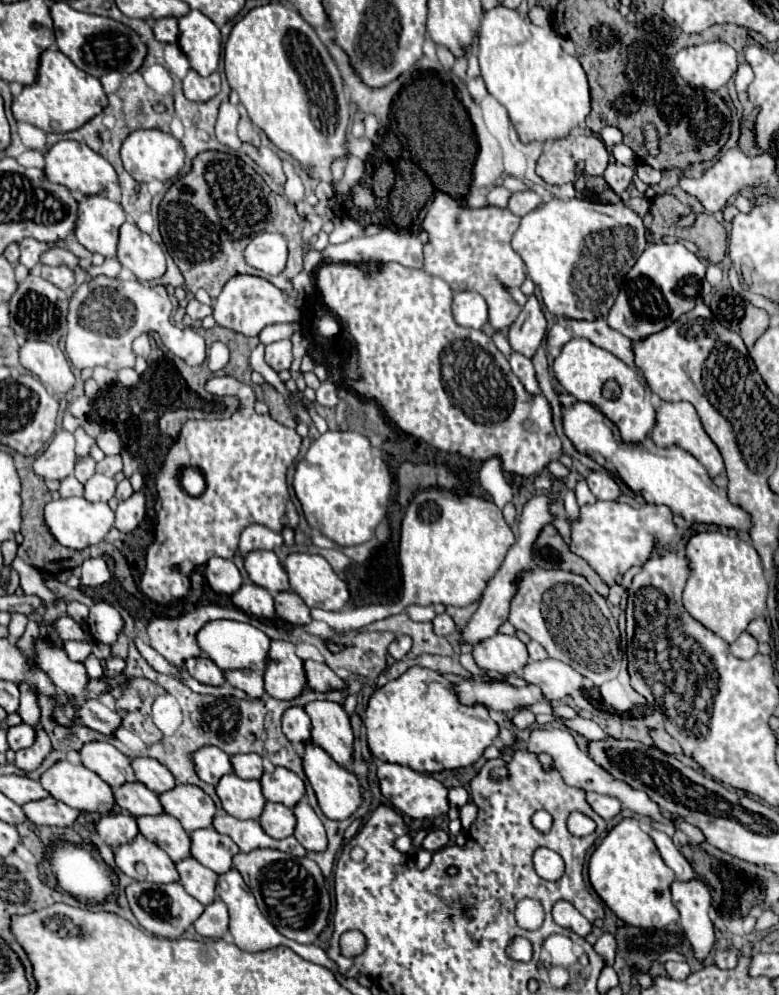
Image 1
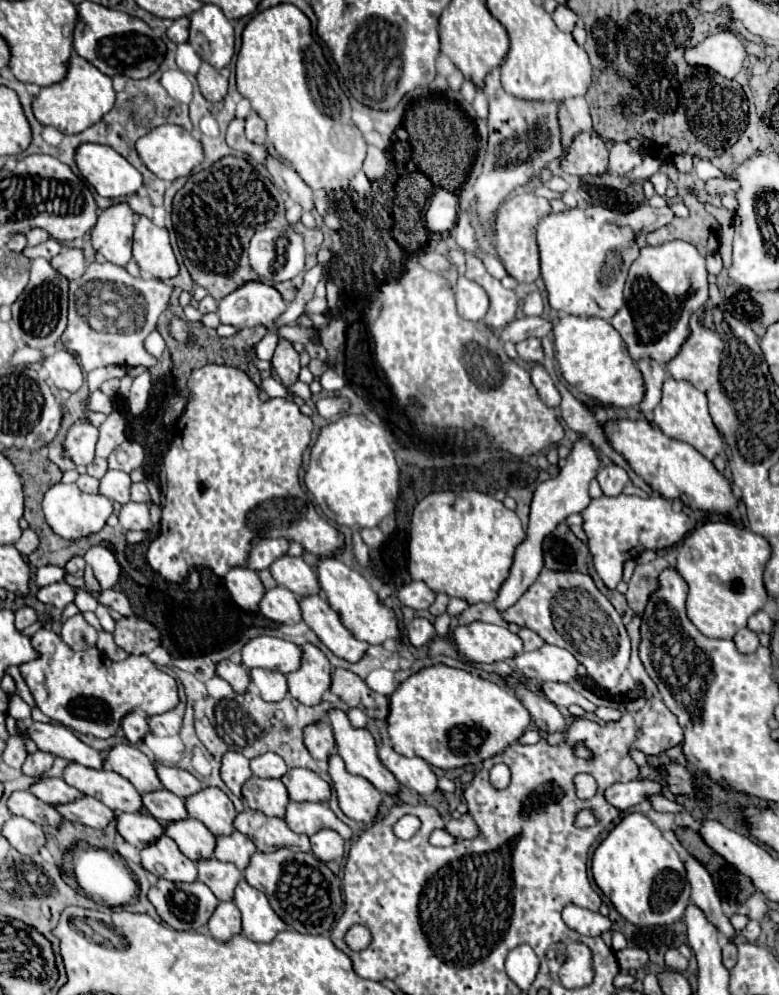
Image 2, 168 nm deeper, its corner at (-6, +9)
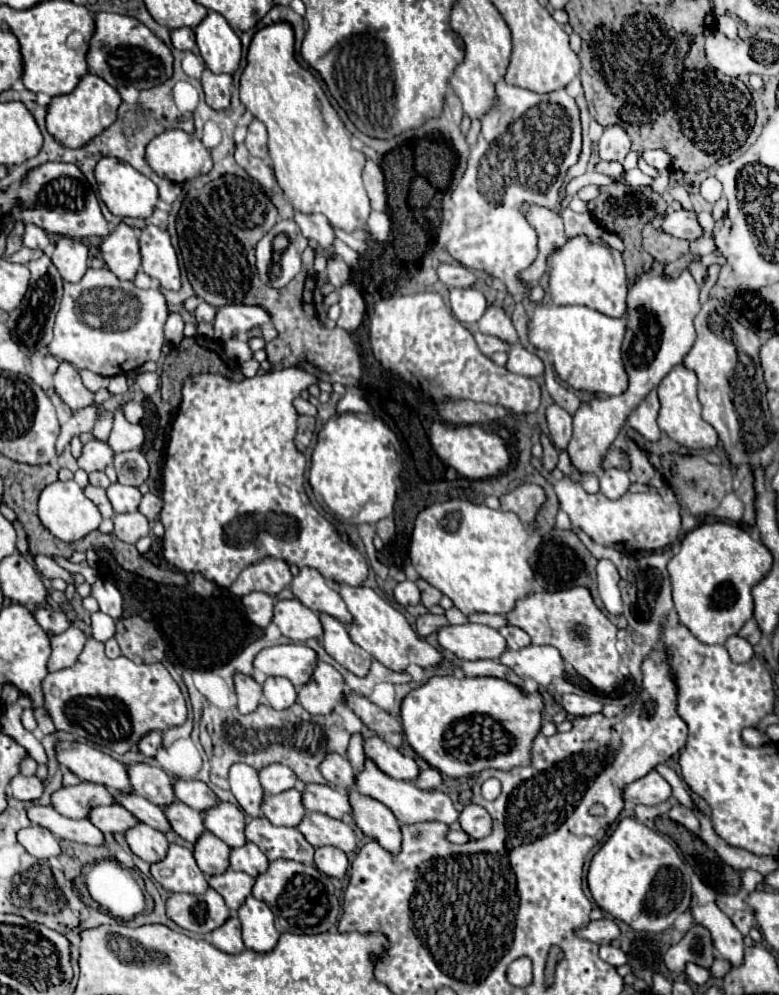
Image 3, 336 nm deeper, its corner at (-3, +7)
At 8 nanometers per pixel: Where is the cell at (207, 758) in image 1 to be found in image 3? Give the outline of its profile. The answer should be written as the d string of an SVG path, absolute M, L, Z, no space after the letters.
M237 763L229 769L229 787L231 793L235 795L237 803L241 805L241 809L251 815L251 817L259 817L259 805L261 805L261 797L263 797L263 787L259 785L257 779L257 771L245 763Z

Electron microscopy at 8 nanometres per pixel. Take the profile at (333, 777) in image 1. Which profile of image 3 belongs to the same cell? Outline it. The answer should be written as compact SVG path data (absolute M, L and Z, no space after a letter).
M349 789L349 803L357 827L371 839L377 839L387 851L397 853L401 845L401 831L395 815L381 801Z

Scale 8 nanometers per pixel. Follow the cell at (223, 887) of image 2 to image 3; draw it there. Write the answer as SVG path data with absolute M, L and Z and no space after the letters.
M227 869L225 873L207 877L207 883L225 899L225 905L229 905L231 911L237 911L245 901L245 897L251 895L253 877L241 871Z

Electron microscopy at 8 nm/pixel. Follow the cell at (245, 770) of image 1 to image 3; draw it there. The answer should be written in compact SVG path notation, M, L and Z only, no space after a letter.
M273 763L259 771L259 781L261 781L261 787L265 789L265 793L281 793L281 791L293 789L297 785L297 775L289 767L285 767L281 763Z

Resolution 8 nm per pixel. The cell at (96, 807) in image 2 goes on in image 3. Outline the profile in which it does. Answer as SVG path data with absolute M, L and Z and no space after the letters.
M113 803L113 805L95 805L89 811L87 819L93 825L97 825L97 829L101 829L103 833L125 833L129 827L133 827L137 823L137 819L117 803Z

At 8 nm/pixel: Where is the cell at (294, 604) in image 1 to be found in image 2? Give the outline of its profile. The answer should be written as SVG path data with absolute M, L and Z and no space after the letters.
M310 595L300 601L300 607L306 625L336 657L346 659L348 663L358 663L364 657L370 645L352 639L352 633L340 623L340 617L336 611L332 611L326 599L320 595Z

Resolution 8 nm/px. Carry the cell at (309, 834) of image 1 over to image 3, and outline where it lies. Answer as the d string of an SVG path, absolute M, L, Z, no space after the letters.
M323 845L323 847L315 849L315 865L321 873L325 873L329 877L343 879L349 861L347 861L347 855L341 853L341 849L331 847L331 845Z

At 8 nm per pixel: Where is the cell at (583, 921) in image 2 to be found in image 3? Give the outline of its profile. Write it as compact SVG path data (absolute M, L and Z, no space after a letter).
M599 919L599 921L591 921L589 925L577 929L577 935L585 937L587 941L593 941L597 945L603 945L603 943L611 943L613 939L619 937L619 927L611 919Z

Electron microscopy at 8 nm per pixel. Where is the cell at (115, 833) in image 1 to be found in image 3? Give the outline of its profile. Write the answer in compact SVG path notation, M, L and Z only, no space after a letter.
M145 823L133 825L133 829L129 829L129 833L125 833L125 839L127 839L131 851L147 863L161 861L167 855L169 841L165 839L165 835Z

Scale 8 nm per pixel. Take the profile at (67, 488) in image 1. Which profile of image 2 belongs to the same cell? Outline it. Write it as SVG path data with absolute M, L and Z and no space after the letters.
M80 475L80 479L76 481L76 485L84 493L98 493L98 481L94 477L90 477L90 475Z

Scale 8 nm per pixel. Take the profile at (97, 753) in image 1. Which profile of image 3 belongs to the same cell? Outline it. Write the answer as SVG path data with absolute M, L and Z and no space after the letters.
M133 763L127 765L127 773L133 791L151 801L153 805L163 807L175 801L171 787L173 779L161 767L153 767L147 763Z

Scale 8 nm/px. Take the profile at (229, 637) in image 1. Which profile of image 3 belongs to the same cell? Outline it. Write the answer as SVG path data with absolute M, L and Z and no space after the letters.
M287 643L261 649L253 659L253 667L265 675L285 677L299 689L309 681L315 661L313 649L301 643Z

